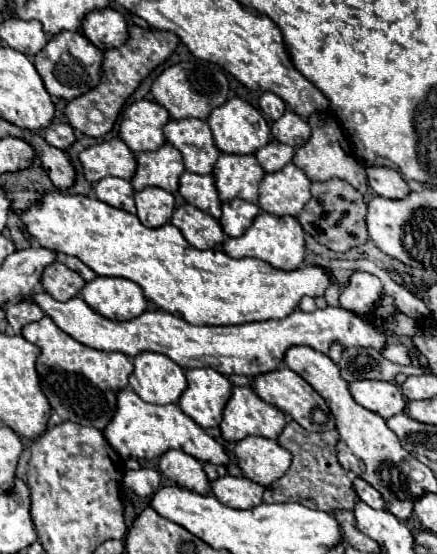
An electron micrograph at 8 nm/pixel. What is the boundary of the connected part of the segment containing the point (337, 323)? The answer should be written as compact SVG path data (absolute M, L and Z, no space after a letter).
M37 292L31 296L41 310L53 318L53 322L73 336L77 342L105 352L123 352L127 356L137 356L139 352L159 352L169 356L177 362L183 370L189 368L213 368L223 376L231 374L245 374L245 376L259 376L273 372L283 366L283 356L291 346L309 346L321 354L329 354L333 342L341 344L343 348L385 348L389 342L389 334L383 330L385 324L395 322L395 314L399 312L395 300L387 294L381 296L379 304L373 308L371 314L359 316L357 312L349 312L341 306L327 306L317 308L313 312L303 312L295 308L283 320L265 320L265 322L249 322L239 326L193 326L187 324L183 318L173 316L163 310L143 312L141 316L117 322L103 318L95 310L91 310L83 298L75 296L67 302L59 302L51 298L47 292Z

